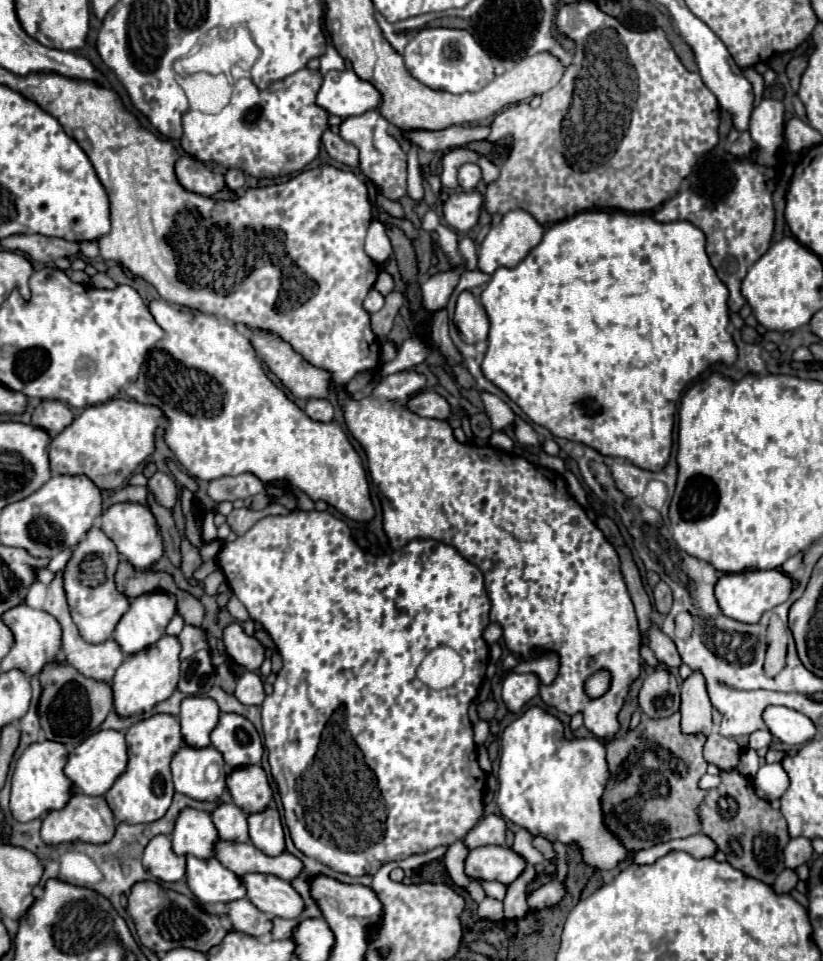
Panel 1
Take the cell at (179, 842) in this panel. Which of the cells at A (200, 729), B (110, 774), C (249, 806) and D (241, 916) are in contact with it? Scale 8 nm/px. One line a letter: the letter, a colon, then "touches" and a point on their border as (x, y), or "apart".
A: apart
B: apart
C: apart
D: apart

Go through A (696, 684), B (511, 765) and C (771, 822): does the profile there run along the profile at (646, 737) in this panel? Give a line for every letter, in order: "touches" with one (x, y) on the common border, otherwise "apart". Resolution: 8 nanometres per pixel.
A: touches (685, 732)
B: touches (601, 806)
C: touches (697, 811)

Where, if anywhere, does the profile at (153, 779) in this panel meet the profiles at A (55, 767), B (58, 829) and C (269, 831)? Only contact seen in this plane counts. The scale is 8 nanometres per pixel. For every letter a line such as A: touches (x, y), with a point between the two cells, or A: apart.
A: apart
B: touches (110, 809)
C: apart

